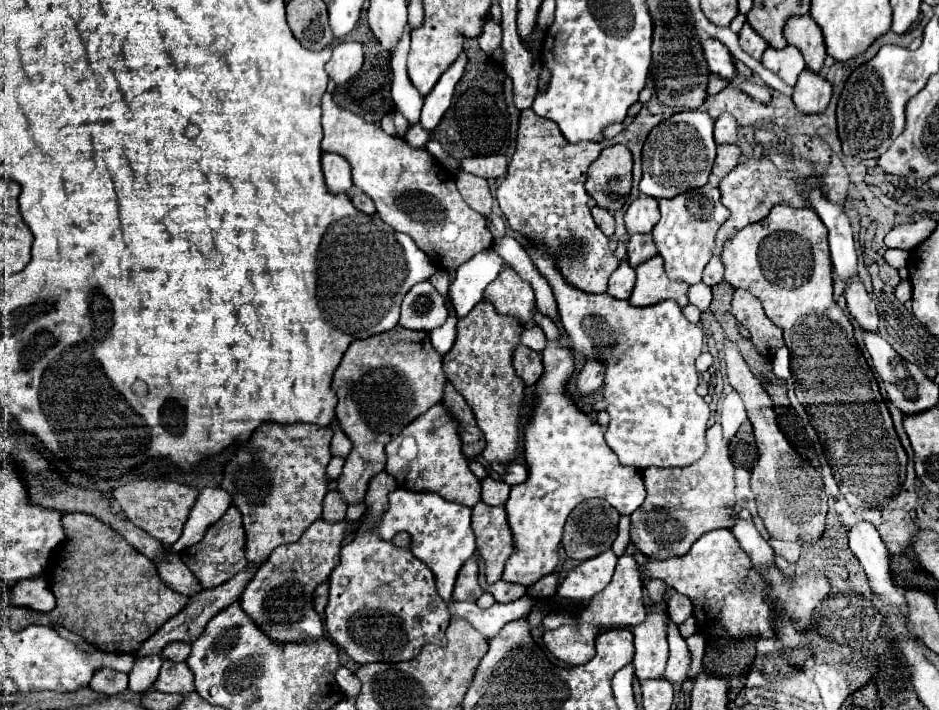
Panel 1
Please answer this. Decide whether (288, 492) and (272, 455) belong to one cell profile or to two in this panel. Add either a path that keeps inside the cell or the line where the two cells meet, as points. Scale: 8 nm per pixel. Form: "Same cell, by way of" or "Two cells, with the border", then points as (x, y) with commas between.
Same cell, by way of (274, 474)

